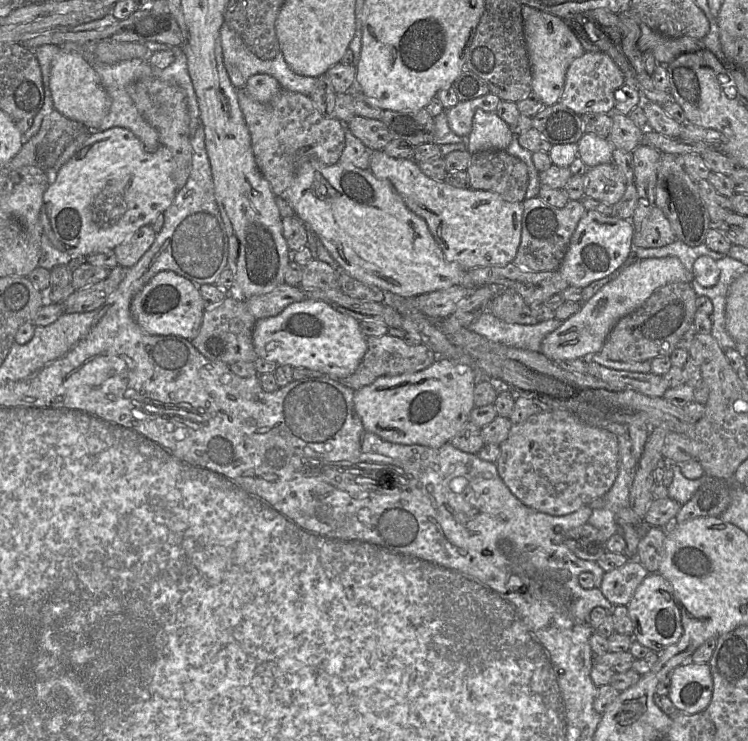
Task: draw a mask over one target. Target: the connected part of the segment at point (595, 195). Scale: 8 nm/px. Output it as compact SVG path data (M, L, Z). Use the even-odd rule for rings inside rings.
M613 162L588 168L584 178L584 197L589 197L611 206L621 199L626 189L626 182Z

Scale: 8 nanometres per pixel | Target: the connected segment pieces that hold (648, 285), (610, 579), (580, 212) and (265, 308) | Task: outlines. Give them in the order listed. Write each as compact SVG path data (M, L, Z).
M675 256L637 260L603 286L576 314L548 334L542 341L540 352L553 362L582 359L589 354L601 352L615 324L639 308L656 289L673 282L691 283L693 280L693 273L689 272Z
M638 559L628 560L623 566L604 572L600 590L612 605L626 606L648 574Z
M538 197L523 202L521 241L512 263L525 271L545 272L559 269L568 248L570 238L578 222L586 213L581 201L569 200L562 208L556 208Z
M283 283L269 293L244 300L251 314L259 320L276 316L290 304L303 301L306 298L306 294L300 287Z

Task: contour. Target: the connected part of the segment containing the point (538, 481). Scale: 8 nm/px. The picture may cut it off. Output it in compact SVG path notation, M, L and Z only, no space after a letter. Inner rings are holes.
M548 411L512 425L507 439L499 446L500 455L495 464L503 483L522 504L552 516L573 513L603 497L612 487L619 469L619 438L616 434L582 422L556 419Z

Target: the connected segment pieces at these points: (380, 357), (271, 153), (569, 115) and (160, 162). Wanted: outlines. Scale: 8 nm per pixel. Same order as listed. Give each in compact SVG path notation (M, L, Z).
M390 335L367 338L367 350L353 374L338 380L354 391L367 386L381 376L397 376L426 369L437 360L436 354L426 345L409 346L402 339Z
M242 87L237 99L250 134L256 164L278 197L291 186L301 159L315 159L323 165L339 162L345 147L346 125L320 114L309 96L281 89L267 103L254 100Z
M561 102L543 108L531 124L552 145L577 143L585 133L581 116Z
M112 127L105 131L91 131L89 137L83 142L75 155L60 168L55 181L48 185L43 195L40 219L43 231L54 247L69 254L71 258L86 257L89 254L104 252L104 250L115 248L129 238L140 227L151 224L158 215L163 213L172 204L176 192L177 189L173 180L172 156L167 147L161 145L154 151L148 151L129 129L123 127Z

